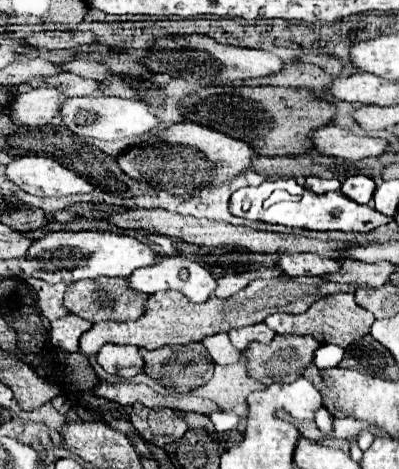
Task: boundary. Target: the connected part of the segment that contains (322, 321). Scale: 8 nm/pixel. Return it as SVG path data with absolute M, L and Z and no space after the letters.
M351 292L347 294L331 294L321 300L317 300L307 312L303 314L273 314L265 318L265 324L275 330L277 334L309 334L319 344L337 344L341 348L347 348L357 338L363 338L369 334L371 324L375 322L375 316L369 314L365 308L357 306L355 296Z

